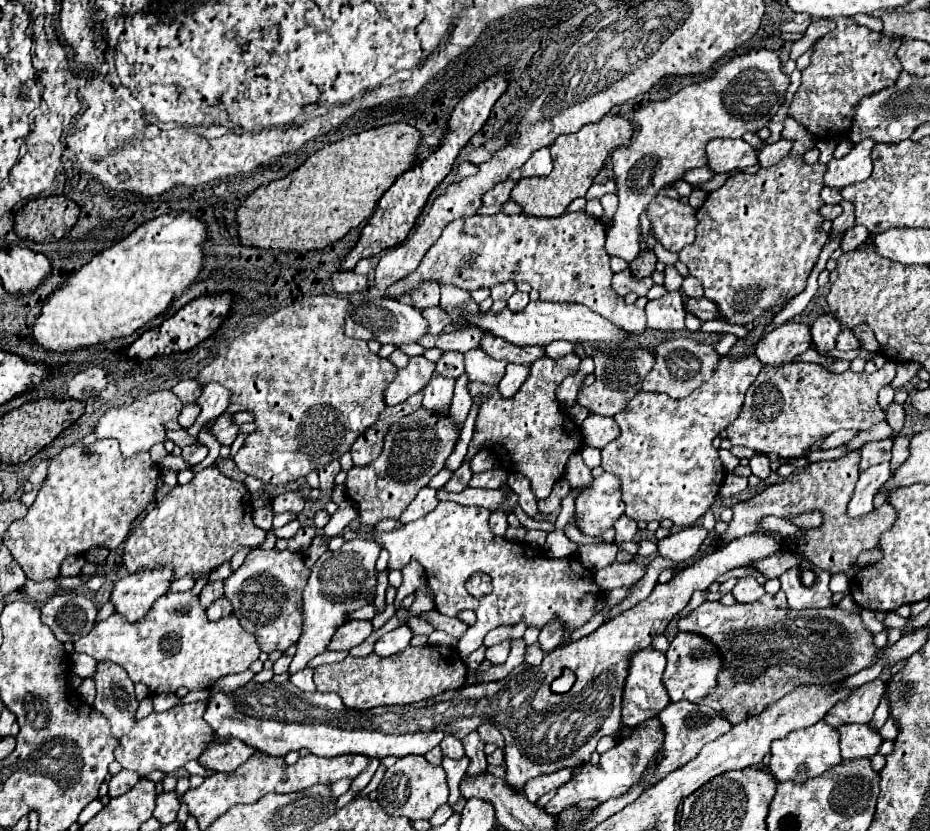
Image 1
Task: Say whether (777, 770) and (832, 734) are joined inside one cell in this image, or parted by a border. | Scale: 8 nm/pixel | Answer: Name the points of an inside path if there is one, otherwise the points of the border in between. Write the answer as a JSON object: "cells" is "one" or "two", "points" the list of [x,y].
{"cells":"one","points":[[791,764]]}

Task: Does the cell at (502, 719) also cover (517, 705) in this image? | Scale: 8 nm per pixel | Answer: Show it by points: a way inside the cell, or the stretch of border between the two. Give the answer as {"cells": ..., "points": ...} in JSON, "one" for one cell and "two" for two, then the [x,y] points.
{"cells":"one","points":[[510,710]]}

